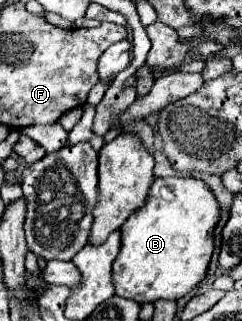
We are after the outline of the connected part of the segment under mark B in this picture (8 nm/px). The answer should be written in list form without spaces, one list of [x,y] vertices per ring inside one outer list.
[[[193,177],[155,179],[147,203],[121,227],[121,251],[113,263],[115,295],[137,303],[155,303],[159,299],[177,301],[187,295],[207,273],[213,253],[213,229],[219,221],[219,205],[211,189]]]

